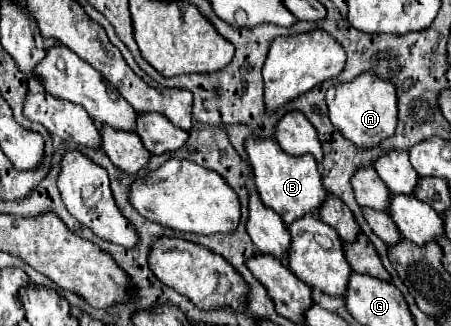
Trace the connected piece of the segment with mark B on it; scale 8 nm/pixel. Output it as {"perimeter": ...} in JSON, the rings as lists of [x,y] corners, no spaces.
{"perimeter":[[[256,138],[246,140],[246,152],[254,168],[254,182],[262,202],[270,210],[280,214],[286,226],[290,226],[294,220],[306,214],[314,214],[326,200],[326,190],[322,186],[316,160],[310,158],[310,154],[290,156],[290,154],[284,154],[284,150],[276,144],[276,140],[256,140]]]}

